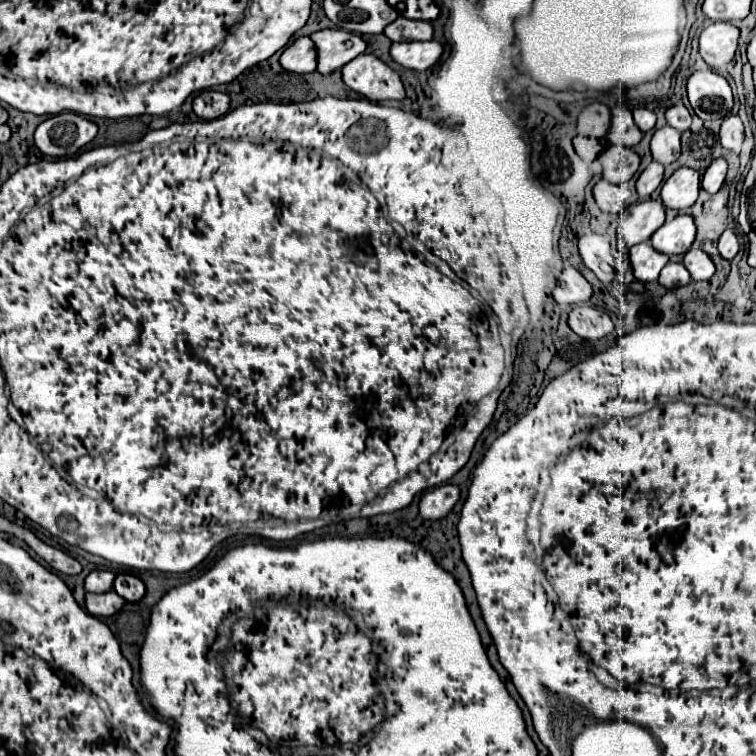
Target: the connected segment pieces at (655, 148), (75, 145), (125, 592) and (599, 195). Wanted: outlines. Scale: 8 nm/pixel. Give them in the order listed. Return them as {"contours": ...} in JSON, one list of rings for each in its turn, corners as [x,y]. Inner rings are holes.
{"contours":[[[[669,125],[657,129],[653,139],[651,139],[653,161],[657,161],[661,165],[671,165],[673,161],[677,161],[679,149],[681,149],[679,139],[681,139],[681,133]]],[[[61,113],[45,119],[35,129],[35,145],[49,157],[73,157],[97,135],[97,125],[77,113]]],[[[119,573],[115,577],[113,589],[119,597],[123,597],[125,601],[139,601],[145,595],[145,585],[141,579],[137,579],[131,573]]],[[[601,179],[593,187],[593,197],[595,197],[597,207],[601,211],[605,211],[605,213],[611,213],[611,215],[619,215],[625,209],[629,195],[631,195],[629,187],[613,185],[613,183],[605,181],[605,179]]]]}

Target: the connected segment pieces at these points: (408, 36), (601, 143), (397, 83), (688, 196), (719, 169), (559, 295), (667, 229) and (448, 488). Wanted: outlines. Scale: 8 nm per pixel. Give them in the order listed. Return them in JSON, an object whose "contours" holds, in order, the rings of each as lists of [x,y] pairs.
{"contours":[[[[397,17],[383,31],[391,41],[429,41],[433,37],[433,27],[429,21],[413,21]]],[[[577,135],[577,137],[573,139],[573,147],[575,147],[577,155],[579,155],[581,159],[585,159],[587,163],[595,161],[595,159],[599,157],[599,153],[601,153],[607,145],[609,145],[607,139],[589,139],[589,137],[581,137],[581,135]]],[[[359,55],[341,67],[343,83],[369,101],[385,101],[405,97],[399,75],[373,55]]],[[[689,167],[677,169],[661,187],[663,205],[667,209],[677,211],[689,209],[697,201],[697,193],[699,193],[699,173]]],[[[717,159],[709,165],[709,169],[705,171],[703,175],[703,181],[701,181],[701,187],[707,191],[707,193],[717,193],[725,181],[725,173],[727,173],[727,161],[725,159]]],[[[565,265],[561,275],[557,277],[557,287],[553,289],[553,299],[561,305],[585,303],[593,295],[589,281],[571,265]]],[[[677,215],[673,221],[663,223],[651,237],[651,245],[665,255],[683,255],[695,241],[695,223],[691,215]]],[[[445,483],[441,487],[435,487],[421,497],[421,503],[419,503],[421,517],[441,519],[443,515],[447,515],[451,511],[451,507],[457,503],[457,499],[459,499],[459,487],[457,485]]]]}

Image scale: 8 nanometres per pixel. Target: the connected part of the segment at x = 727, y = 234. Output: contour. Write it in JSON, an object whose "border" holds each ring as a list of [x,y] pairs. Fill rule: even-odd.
{"border":[[[731,229],[723,231],[723,235],[719,237],[719,253],[721,253],[721,257],[731,261],[737,255],[737,251],[739,251],[739,241],[737,241],[735,233]]]}

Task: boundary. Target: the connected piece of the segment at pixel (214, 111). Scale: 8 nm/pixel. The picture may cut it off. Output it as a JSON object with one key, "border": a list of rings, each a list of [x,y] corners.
{"border":[[[201,91],[193,99],[193,113],[201,119],[217,119],[229,111],[229,97],[219,91]]]}

